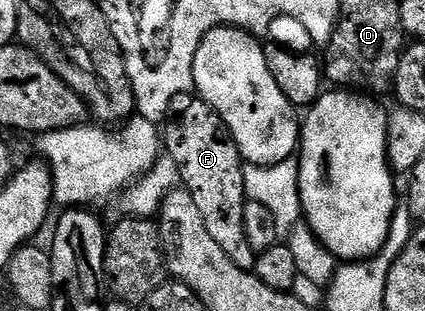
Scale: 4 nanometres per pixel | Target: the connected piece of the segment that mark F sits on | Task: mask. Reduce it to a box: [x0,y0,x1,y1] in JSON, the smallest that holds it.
[164,96,258,271]

